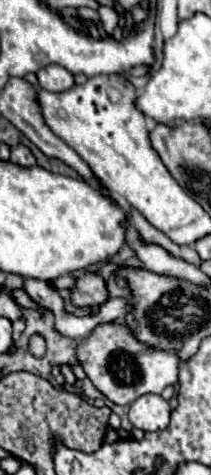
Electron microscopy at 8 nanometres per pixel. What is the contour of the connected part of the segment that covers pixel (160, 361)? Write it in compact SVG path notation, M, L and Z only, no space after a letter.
M108 323L96 327L78 343L78 361L94 387L116 405L130 405L144 393L162 393L164 387L178 383L178 357L170 351L156 351L142 345L128 327Z

